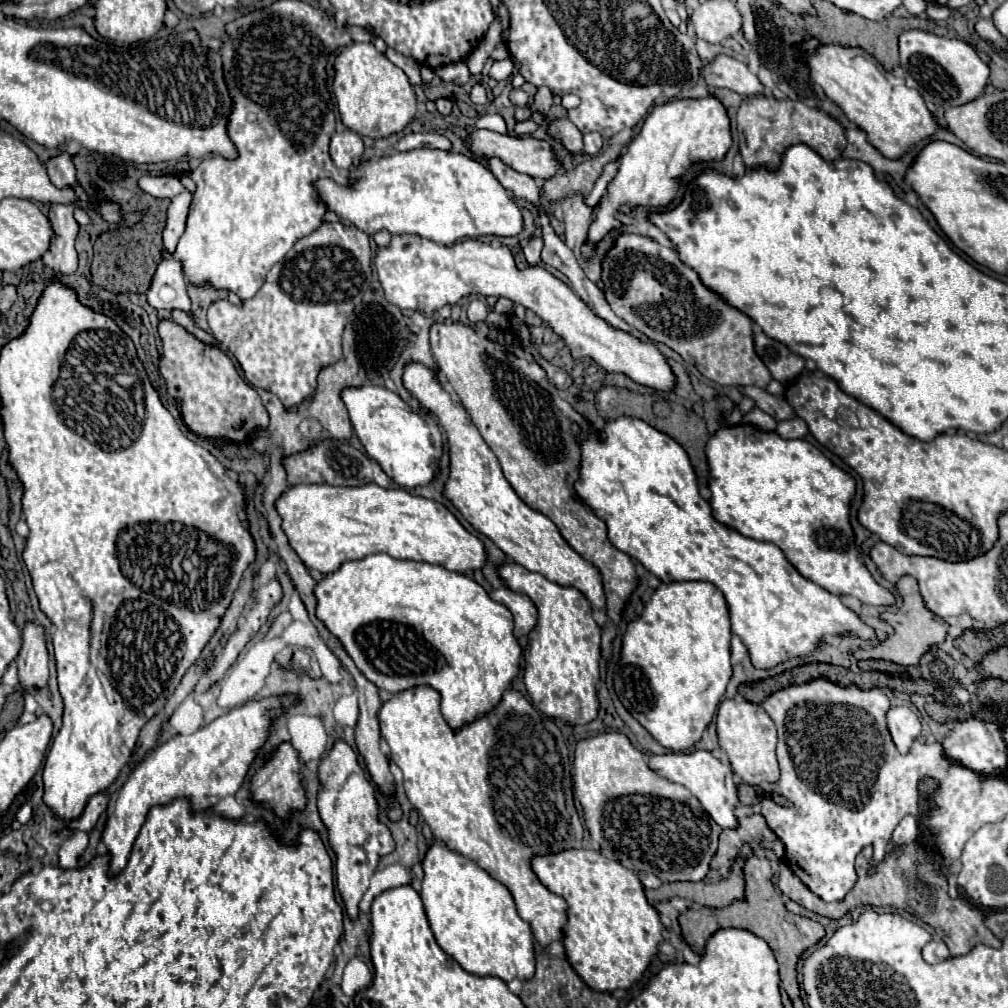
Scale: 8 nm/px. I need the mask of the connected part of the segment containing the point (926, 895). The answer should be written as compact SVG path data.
M907 852L903 854L889 854L883 864L871 868L869 860L859 856L857 858L857 874L859 880L855 884L855 888L839 902L831 902L827 904L825 900L821 900L819 896L815 896L793 872L787 864L781 864L781 874L779 874L779 890L789 896L793 902L801 904L803 908L819 914L819 916L827 916L827 918L843 918L851 908L855 906L893 906L899 910L905 910L909 914L913 914L915 918L919 918L921 922L929 924L935 928L937 936L941 936L941 940L947 944L951 956L963 956L967 954L975 944L987 944L991 948L999 948L1001 940L993 936L993 932L985 926L985 918L983 912L979 908L953 908L953 900L947 894L947 880L945 876L939 872L937 862L929 864L915 864L913 856L909 856Z

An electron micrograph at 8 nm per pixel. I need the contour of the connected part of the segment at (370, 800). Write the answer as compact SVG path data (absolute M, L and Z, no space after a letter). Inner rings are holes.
M343 740L335 742L329 754L319 762L319 780L323 790L319 792L317 806L319 814L329 830L329 842L337 856L337 888L343 896L345 908L351 918L357 918L359 902L369 888L369 880L377 870L379 858L393 850L391 832L387 826L379 824L377 818L377 800L375 788L365 778L363 768L359 766L357 754Z

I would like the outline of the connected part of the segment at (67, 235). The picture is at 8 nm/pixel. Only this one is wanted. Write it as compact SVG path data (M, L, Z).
M75 202L71 204L51 204L49 220L53 224L53 242L47 254L43 254L43 262L47 268L61 276L69 276L77 270L77 252L75 252L75 236L79 224L73 218Z

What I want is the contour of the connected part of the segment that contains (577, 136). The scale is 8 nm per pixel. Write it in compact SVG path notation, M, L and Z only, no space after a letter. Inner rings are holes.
M559 118L555 122L549 124L549 134L557 140L561 140L571 152L583 152L583 134L579 132L579 128L567 120L567 118Z

